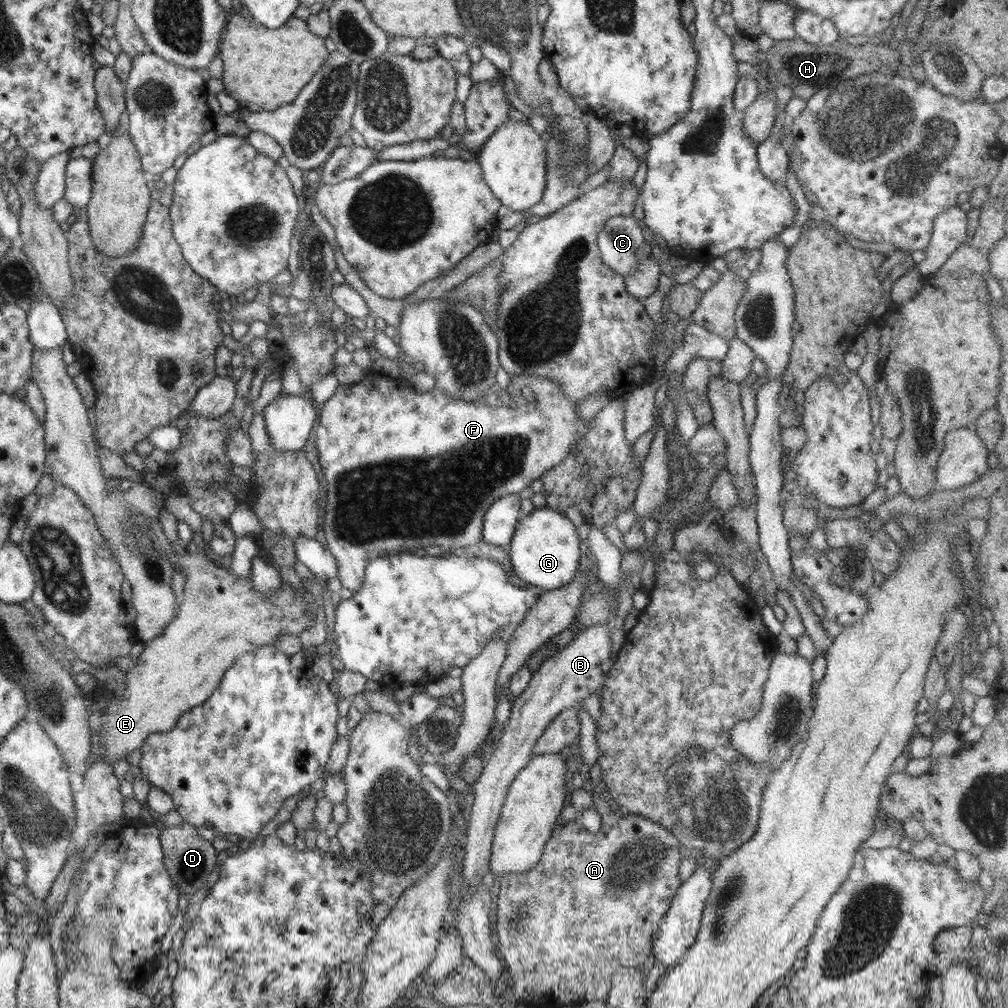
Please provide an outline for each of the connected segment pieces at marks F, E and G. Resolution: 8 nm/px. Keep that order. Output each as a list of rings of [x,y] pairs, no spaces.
[[[367,370],[360,382],[346,385],[340,383],[333,396],[318,406],[318,428],[316,428],[316,450],[320,468],[326,480],[326,507],[324,508],[324,540],[327,549],[334,558],[333,572],[340,579],[344,588],[353,593],[358,592],[365,581],[365,568],[371,560],[379,556],[394,554],[394,552],[406,552],[410,548],[427,548],[435,545],[443,548],[446,552],[462,551],[466,546],[476,545],[483,540],[482,528],[485,512],[490,505],[504,495],[519,495],[524,488],[530,487],[536,479],[541,479],[551,469],[562,463],[568,456],[569,450],[574,443],[580,443],[588,426],[582,418],[578,418],[576,412],[577,404],[568,400],[562,392],[563,388],[550,379],[539,379],[532,375],[509,375],[510,384],[506,388],[508,396],[512,398],[512,408],[502,406],[490,406],[486,403],[470,404],[462,400],[454,400],[452,397],[444,396],[436,386],[432,392],[415,391],[400,384],[397,378],[390,378],[382,375],[376,370]]]
[[[152,521],[150,524],[150,537],[154,537],[154,547],[156,547],[158,552],[161,552],[162,556],[165,556],[172,566],[179,564],[182,567],[182,572],[186,578],[184,584],[184,598],[178,606],[178,613],[175,614],[175,617],[166,625],[163,633],[156,636],[150,642],[146,642],[143,645],[142,652],[135,654],[135,665],[124,674],[126,687],[124,687],[124,694],[122,697],[116,699],[116,697],[109,698],[105,704],[100,705],[99,702],[88,701],[88,712],[89,712],[89,725],[91,728],[91,753],[88,757],[89,764],[91,765],[94,761],[98,759],[104,759],[108,761],[111,765],[120,757],[125,759],[128,752],[136,750],[145,743],[145,738],[149,734],[154,734],[155,732],[170,732],[174,728],[174,725],[177,723],[177,720],[180,718],[180,715],[187,710],[190,710],[192,707],[202,704],[205,700],[208,700],[208,697],[212,696],[212,691],[220,685],[220,681],[224,677],[224,673],[235,663],[235,660],[238,660],[241,656],[244,656],[247,652],[252,652],[256,648],[260,648],[265,644],[275,645],[282,638],[284,634],[295,634],[299,635],[303,630],[309,629],[310,622],[310,613],[309,609],[314,613],[315,609],[312,606],[314,604],[314,595],[307,591],[304,586],[300,590],[294,589],[290,583],[285,581],[281,582],[281,587],[270,596],[261,595],[257,593],[252,586],[251,577],[252,574],[247,577],[236,576],[230,569],[221,567],[213,563],[206,555],[203,554],[201,550],[197,548],[185,549],[180,554],[178,551],[175,551],[175,546],[166,539],[163,529],[159,524],[159,521]]]
[[[548,507],[535,509],[519,517],[516,531],[508,547],[511,566],[530,586],[554,590],[568,584],[580,567],[580,540],[574,524],[560,511]]]

